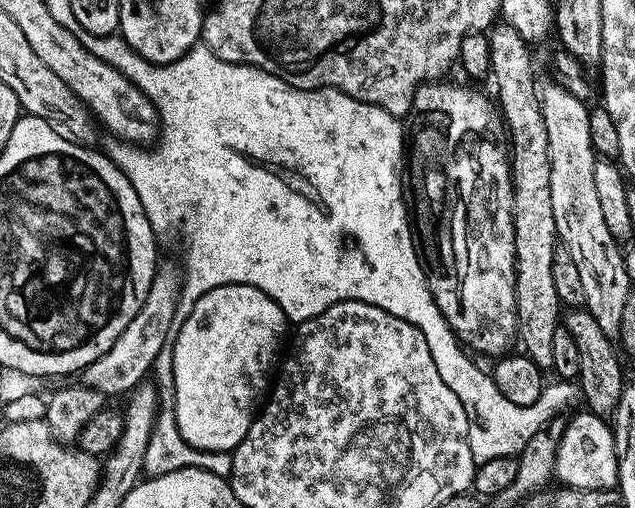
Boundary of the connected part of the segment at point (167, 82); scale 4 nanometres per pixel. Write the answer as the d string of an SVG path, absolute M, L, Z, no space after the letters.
M112 35L110 37L92 37L88 36L86 38L85 44L88 49L91 50L92 53L98 55L100 59L103 61L108 61L111 66L114 67L117 71L121 71L124 73L126 77L130 79L131 82L136 85L142 93L144 93L149 100L153 103L153 107L159 113L159 124L161 126L159 130L159 136L157 140L154 142L153 147L140 147L135 143L124 143L118 139L112 140L110 143L111 149L109 148L109 156L111 158L111 162L114 163L115 166L119 170L122 171L124 175L129 179L129 183L133 183L133 191L137 191L137 195L141 199L141 207L145 207L145 215L149 219L149 223L151 224L151 229L157 235L163 235L163 233L175 233L180 229L183 232L183 245L187 250L183 253L183 261L181 260L181 272L183 275L183 289L179 292L179 306L177 307L177 311L175 312L176 322L182 323L187 316L189 315L189 311L193 311L193 307L197 303L197 299L201 299L201 295L205 295L209 291L213 291L213 287L221 287L222 285L252 285L253 287L257 287L261 291L265 291L265 295L269 295L269 299L273 299L277 304L281 307L281 311L288 319L288 322L298 323L300 321L308 321L309 319L313 319L317 315L321 315L321 311L325 311L329 308L330 305L336 305L337 303L341 303L342 301L364 301L365 303L369 303L370 305L376 305L377 307L381 307L385 311L389 311L393 315L397 315L398 317L404 317L406 321L409 323L413 323L413 327L417 327L421 332L425 335L425 339L429 343L429 355L433 355L433 363L437 363L437 372L441 374L441 379L445 379L445 383L449 387L449 391L453 391L453 395L457 395L457 399L461 399L461 407L465 407L465 415L467 416L467 422L469 423L469 435L467 436L467 442L469 443L469 451L473 451L473 459L475 460L476 465L480 465L481 463L487 462L489 459L501 459L502 457L514 457L523 452L523 448L529 443L529 439L533 439L533 435L537 435L541 432L541 430L550 422L552 419L558 418L560 416L559 412L562 411L563 408L566 407L567 404L571 401L571 389L572 387L566 380L556 380L556 385L551 385L551 383L544 384L543 390L541 391L541 399L537 399L537 403L533 403L532 405L518 405L517 403L509 403L509 399L505 399L505 395L501 395L501 391L497 387L497 383L495 382L494 376L490 372L487 373L482 369L479 365L474 365L471 362L472 354L470 352L465 351L464 346L461 344L458 337L455 336L455 333L451 329L451 324L447 322L445 319L445 315L441 315L441 311L437 307L437 303L433 299L433 295L431 294L431 288L427 286L426 280L419 279L419 281L371 281L375 277L375 272L379 273L407 273L411 268L414 267L415 264L420 264L421 261L421 253L417 248L416 238L413 236L413 221L409 216L409 205L403 202L403 181L405 185L405 129L401 124L400 118L394 117L393 115L389 115L389 111L385 111L381 107L377 107L376 105L370 105L369 103L365 103L364 101L358 101L357 99L353 99L349 96L348 93L343 93L340 89L298 89L297 87L293 87L289 83L285 83L279 77L275 77L271 73L267 73L264 69L257 68L256 65L238 65L237 63L229 63L225 59L221 59L217 55L213 55L213 51L202 43L197 43L193 48L191 48L188 53L185 55L181 55L181 59L177 59L176 61L170 61L169 63L165 63L164 65L153 65L150 61L144 59L144 57L135 52L134 49L128 47L127 42L123 40L122 36Z

